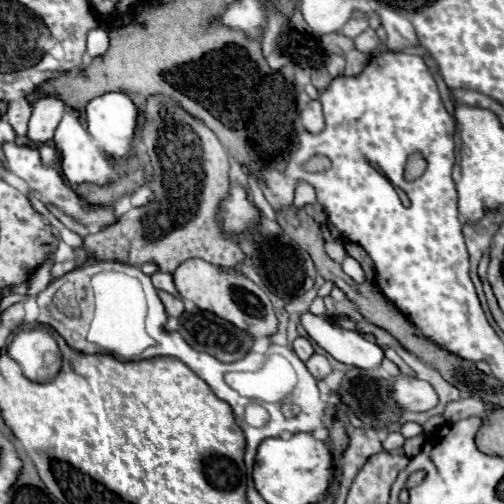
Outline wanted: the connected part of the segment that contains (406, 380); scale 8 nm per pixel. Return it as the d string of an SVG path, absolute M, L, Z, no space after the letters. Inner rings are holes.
M402 374L400 378L392 380L392 388L394 388L392 394L396 394L396 402L400 402L400 408L404 410L426 412L438 404L434 388L420 378L410 378Z

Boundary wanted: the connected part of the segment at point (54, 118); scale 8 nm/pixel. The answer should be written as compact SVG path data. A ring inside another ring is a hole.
M52 96L40 98L32 106L32 116L26 132L26 138L30 140L30 144L38 146L38 144L50 142L64 112L66 112L66 104L60 102L58 98L52 98Z

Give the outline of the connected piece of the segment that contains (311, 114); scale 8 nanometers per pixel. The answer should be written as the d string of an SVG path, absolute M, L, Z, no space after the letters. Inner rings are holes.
M310 102L306 106L306 110L300 114L302 126L310 132L310 134L318 134L324 130L324 114L322 114L322 104L320 102Z

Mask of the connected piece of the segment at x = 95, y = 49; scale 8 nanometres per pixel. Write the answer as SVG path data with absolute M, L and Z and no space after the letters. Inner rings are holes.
M92 30L88 34L88 56L96 58L108 50L108 34L104 30Z

